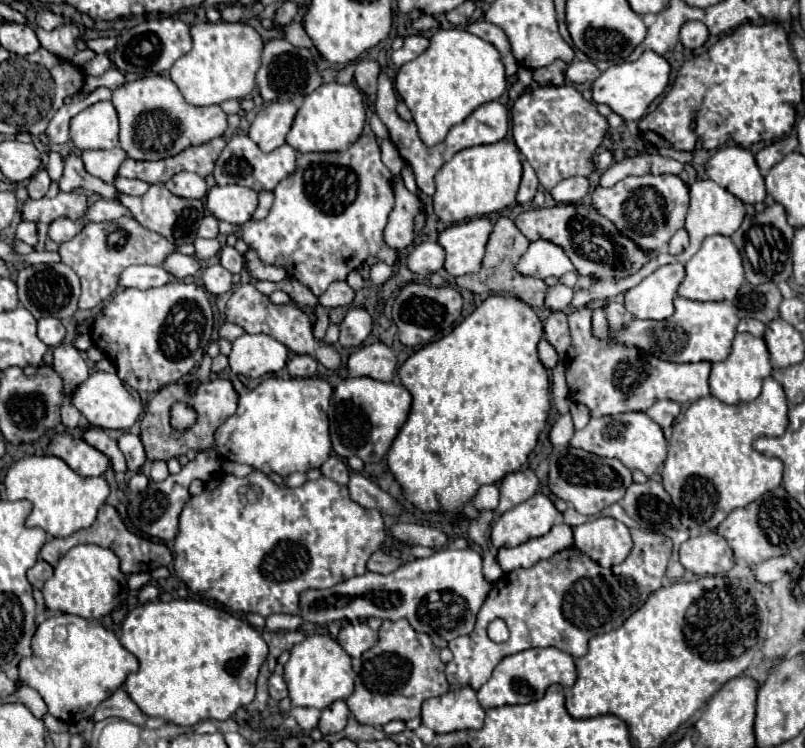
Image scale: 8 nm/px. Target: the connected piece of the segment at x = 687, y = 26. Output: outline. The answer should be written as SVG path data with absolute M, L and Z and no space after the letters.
M690 21L690 23L684 23L682 29L680 29L680 41L684 47L688 49L698 49L702 47L706 41L708 41L710 33L708 33L708 27L704 23L698 23L698 21Z

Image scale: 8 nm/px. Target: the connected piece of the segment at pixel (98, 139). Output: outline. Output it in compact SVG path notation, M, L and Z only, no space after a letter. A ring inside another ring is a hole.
M110 101L94 103L70 121L70 141L78 149L114 149L118 145L118 117Z

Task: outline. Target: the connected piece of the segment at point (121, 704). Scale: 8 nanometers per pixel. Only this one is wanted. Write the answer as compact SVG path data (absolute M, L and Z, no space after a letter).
M118 689L108 699L104 699L92 715L94 721L102 721L108 717L118 717L118 719L130 721L134 725L142 725L146 721L146 715L138 709L138 705L128 697L128 693L124 689Z

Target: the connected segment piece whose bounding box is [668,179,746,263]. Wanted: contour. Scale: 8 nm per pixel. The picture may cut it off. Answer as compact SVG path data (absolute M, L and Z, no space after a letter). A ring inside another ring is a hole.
M700 179L696 183L692 183L690 185L690 209L688 209L686 225L684 225L684 229L690 235L690 245L680 257L676 257L676 259L668 257L668 259L686 263L698 251L704 237L708 237L708 235L726 235L726 237L730 237L740 227L744 215L746 215L744 213L744 203L740 199L736 199L728 189L720 187L718 183L714 183L710 179Z

